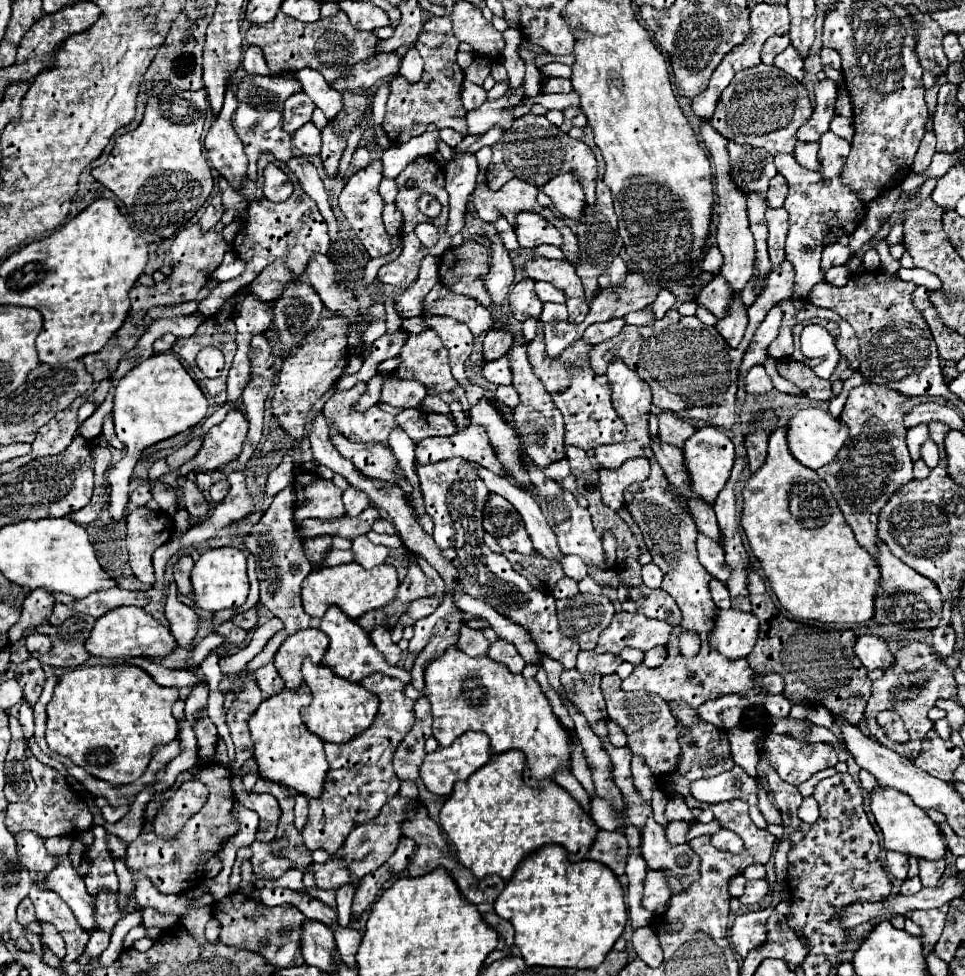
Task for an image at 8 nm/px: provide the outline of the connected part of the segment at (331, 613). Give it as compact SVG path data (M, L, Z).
M331 605L327 609L327 613L321 617L321 627L319 627L327 637L329 637L329 649L323 657L323 665L329 665L331 669L335 669L335 673L339 677L345 677L349 681L361 681L363 677L367 677L369 673L381 671L389 677L395 677L403 683L411 681L411 673L405 671L403 667L391 667L387 665L387 661L383 659L383 655L373 647L369 633L365 629L361 629L359 625L355 625L355 621L351 621L351 617L347 617L337 605Z

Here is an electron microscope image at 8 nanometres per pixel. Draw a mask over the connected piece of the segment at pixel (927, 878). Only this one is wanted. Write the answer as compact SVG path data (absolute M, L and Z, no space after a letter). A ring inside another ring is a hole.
M919 861L919 879L923 887L935 887L939 885L939 879L945 871L945 861Z

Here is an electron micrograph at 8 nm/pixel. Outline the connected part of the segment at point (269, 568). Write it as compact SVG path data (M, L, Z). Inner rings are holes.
M285 487L273 497L273 503L263 513L261 521L251 529L245 539L247 549L255 555L257 561L257 577L261 585L261 603L285 623L281 635L287 639L299 629L309 627L309 615L301 605L301 583L311 573L311 563L303 553L303 541L299 537L297 527L293 525L293 509L295 509L295 489Z

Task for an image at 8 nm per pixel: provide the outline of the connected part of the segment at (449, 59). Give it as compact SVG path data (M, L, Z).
M449 11L443 17L433 15L431 19L425 21L425 27L419 33L419 39L415 41L415 47L419 49L421 57L425 59L423 77L417 83L409 83L401 75L395 75L391 79L383 129L387 131L389 139L393 143L407 143L411 137L423 135L429 123L433 123L437 129L453 127L455 131L467 135L465 109L461 107L461 97L459 97L465 75L463 75L463 69L455 63L455 53L457 53L459 41L455 39L455 35L451 35Z

